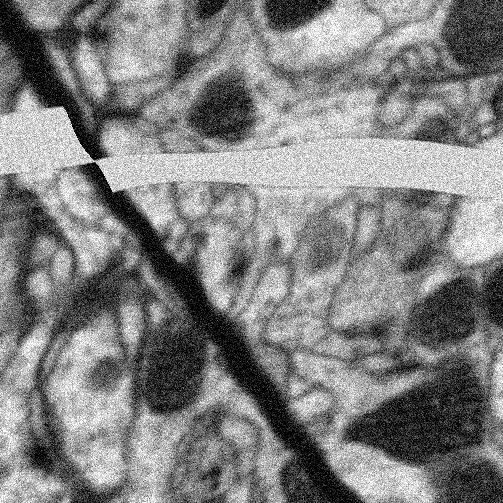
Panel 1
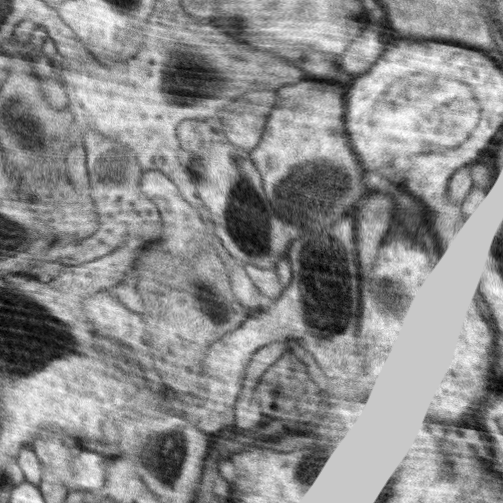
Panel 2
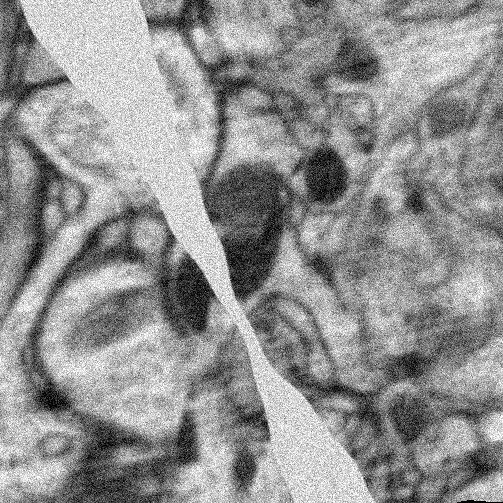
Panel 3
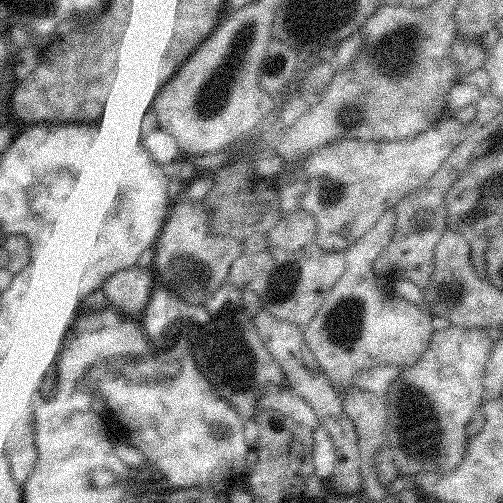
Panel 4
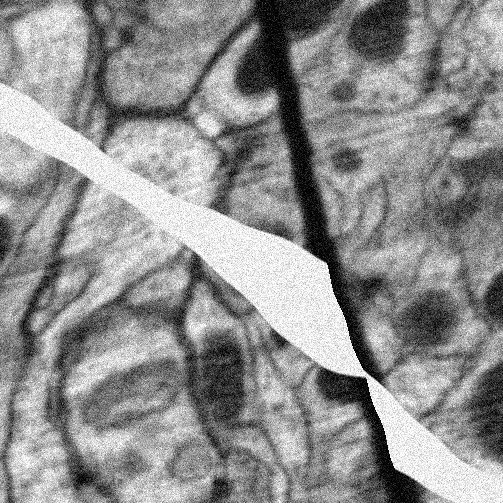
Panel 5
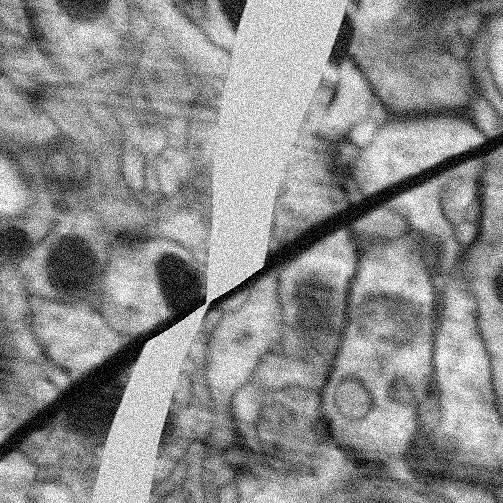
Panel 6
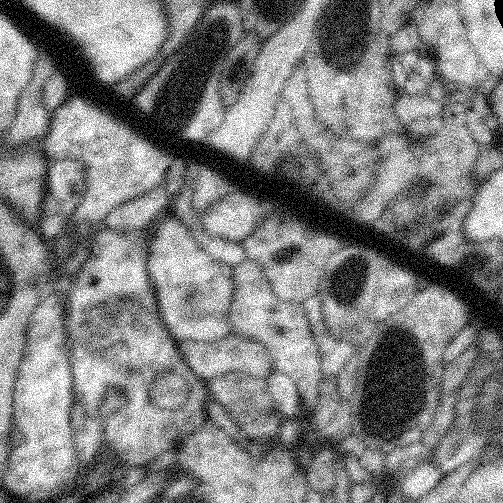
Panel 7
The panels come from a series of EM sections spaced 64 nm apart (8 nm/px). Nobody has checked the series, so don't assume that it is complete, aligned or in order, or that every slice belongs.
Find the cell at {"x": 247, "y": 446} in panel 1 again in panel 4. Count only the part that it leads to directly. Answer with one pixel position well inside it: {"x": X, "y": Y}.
{"x": 283, "y": 400}

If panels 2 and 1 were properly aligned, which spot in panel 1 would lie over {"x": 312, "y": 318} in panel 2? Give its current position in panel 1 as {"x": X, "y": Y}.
{"x": 189, "y": 397}

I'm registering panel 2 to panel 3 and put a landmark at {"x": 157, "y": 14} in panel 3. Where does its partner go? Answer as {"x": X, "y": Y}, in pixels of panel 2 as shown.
{"x": 424, "y": 34}

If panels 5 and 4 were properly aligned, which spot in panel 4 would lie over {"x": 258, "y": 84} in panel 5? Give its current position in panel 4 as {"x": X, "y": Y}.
{"x": 209, "y": 113}

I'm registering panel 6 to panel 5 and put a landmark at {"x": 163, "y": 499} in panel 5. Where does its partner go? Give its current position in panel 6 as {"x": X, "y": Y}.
{"x": 381, "y": 433}

